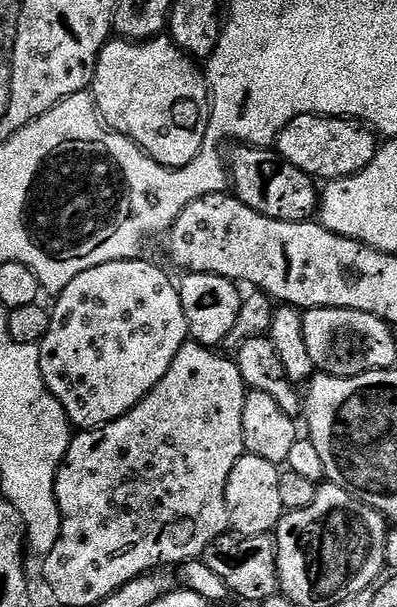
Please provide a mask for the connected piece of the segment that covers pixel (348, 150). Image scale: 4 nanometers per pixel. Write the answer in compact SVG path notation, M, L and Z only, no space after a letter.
M301 115L279 133L276 150L296 169L304 169L316 181L343 179L360 173L372 161L380 146L375 132L356 119L344 119L333 115Z

